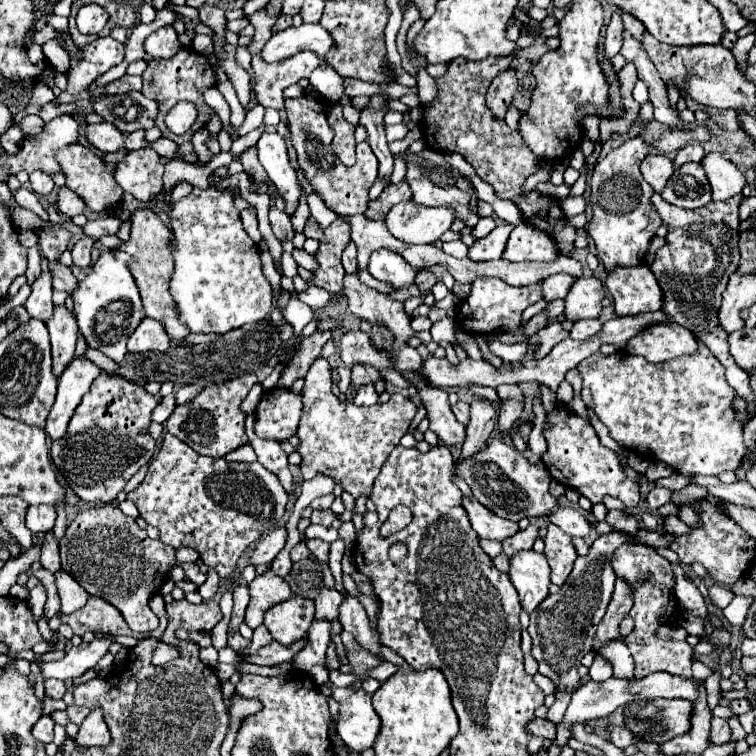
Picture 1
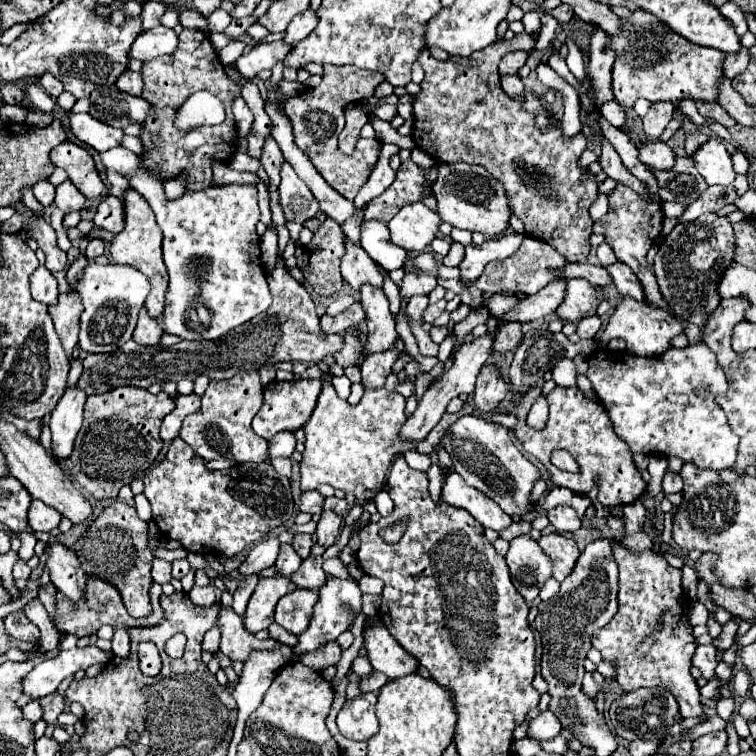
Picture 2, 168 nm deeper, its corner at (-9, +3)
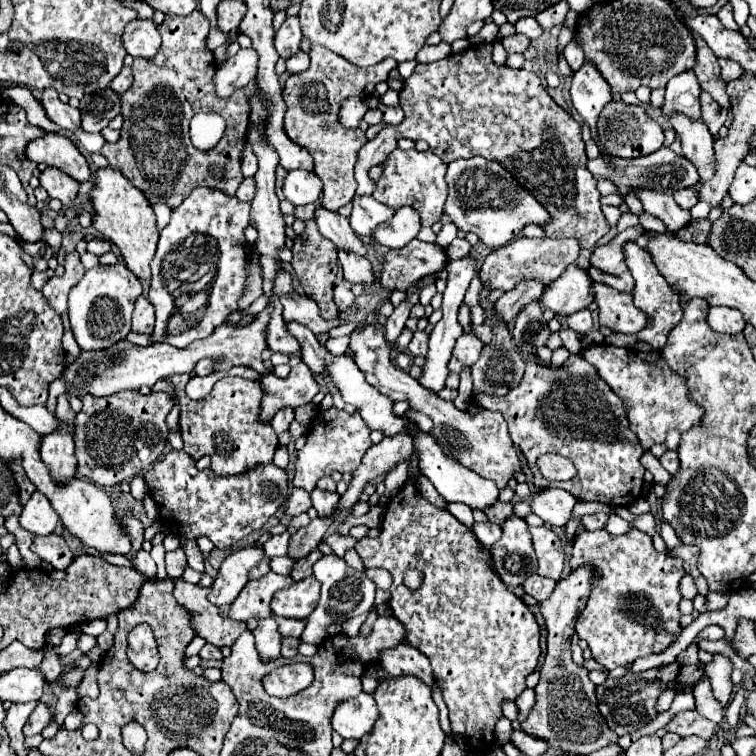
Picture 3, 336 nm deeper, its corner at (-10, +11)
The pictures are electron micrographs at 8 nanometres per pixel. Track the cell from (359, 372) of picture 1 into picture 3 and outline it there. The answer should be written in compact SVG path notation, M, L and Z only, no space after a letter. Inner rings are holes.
M292 293L288 297L280 297L280 301L284 305L284 321L298 321L298 323L306 325L314 335L328 333L332 327L340 327L346 323L342 319L332 319L332 321L320 319L316 301L312 301L310 297L306 297L302 293Z

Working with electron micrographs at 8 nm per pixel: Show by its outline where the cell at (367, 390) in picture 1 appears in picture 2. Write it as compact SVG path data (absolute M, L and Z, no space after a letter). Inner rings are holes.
M397 341L397 347L387 351L387 353L371 353L363 365L361 365L361 375L363 375L363 387L365 389L377 389L385 385L387 375L391 373L393 363L397 361L397 353L403 351L403 341Z

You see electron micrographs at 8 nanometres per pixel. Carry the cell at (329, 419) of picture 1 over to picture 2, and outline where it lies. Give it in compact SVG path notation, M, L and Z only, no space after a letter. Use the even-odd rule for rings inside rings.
M327 373L317 407L307 421L305 451L301 461L301 489L311 491L323 483L353 493L361 501L371 501L385 487L385 475L391 461L401 451L417 451L415 441L403 441L399 429L407 421L405 397L387 389L365 389L357 405L349 405L337 397L333 375Z

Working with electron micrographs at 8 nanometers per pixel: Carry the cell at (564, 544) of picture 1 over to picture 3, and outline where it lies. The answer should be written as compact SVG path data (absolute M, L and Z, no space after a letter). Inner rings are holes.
M530 527L530 535L532 535L532 547L538 559L538 569L536 573L540 577L548 577L548 579L562 579L564 573L564 541L548 527Z

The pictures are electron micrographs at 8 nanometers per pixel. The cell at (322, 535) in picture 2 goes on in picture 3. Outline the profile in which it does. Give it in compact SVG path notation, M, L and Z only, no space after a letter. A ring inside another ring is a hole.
M314 489L310 493L312 497L312 507L318 511L320 517L326 517L328 513L332 513L332 509L336 507L338 503L338 493L332 493L332 491L322 491L322 489Z

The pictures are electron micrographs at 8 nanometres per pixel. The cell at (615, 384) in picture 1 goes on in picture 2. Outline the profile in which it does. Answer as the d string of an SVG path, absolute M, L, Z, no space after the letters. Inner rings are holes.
M685 325L687 341L689 345L683 349L669 349L667 353L659 357L635 357L627 351L615 353L607 349L599 349L591 353L587 379L591 381L597 397L607 409L609 421L613 425L613 431L619 439L623 439L633 453L643 455L667 455L667 457L679 457L683 463L693 463L699 469L725 469L735 465L739 437L731 433L731 425L727 421L727 415L719 405L715 405L715 397L719 393L727 391L727 377L723 369L719 369L719 363L715 361L715 353L699 341L701 329L695 325Z

